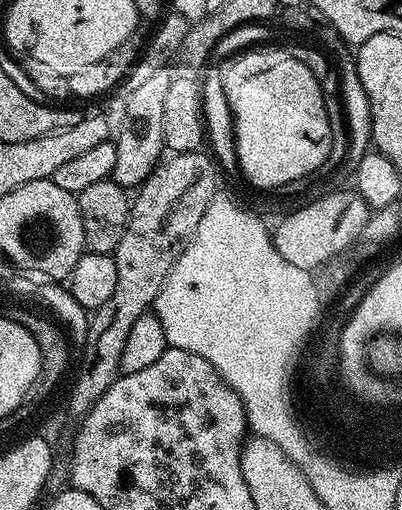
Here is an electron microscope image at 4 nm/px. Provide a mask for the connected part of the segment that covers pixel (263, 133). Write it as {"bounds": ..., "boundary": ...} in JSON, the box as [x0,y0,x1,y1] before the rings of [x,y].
{"bounds":[220,50,332,190],"boundary":[[[248,50],[229,59],[220,72],[235,124],[237,165],[256,190],[271,190],[286,182],[320,172],[328,164],[332,145],[324,89],[315,72],[289,52]]]}

